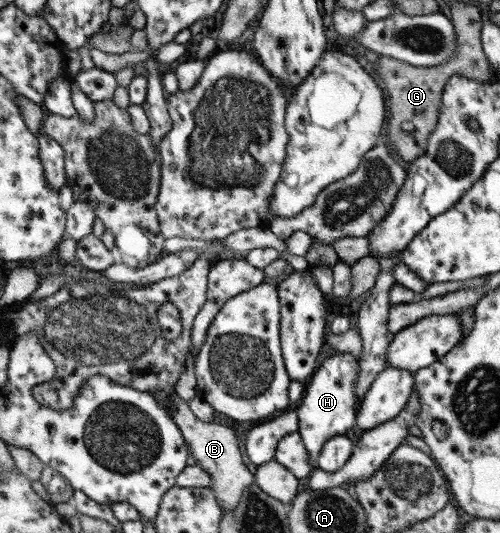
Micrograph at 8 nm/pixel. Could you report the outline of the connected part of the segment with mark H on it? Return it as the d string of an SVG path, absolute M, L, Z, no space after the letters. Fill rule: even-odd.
M337 353L324 360L309 378L305 394L293 407L297 414L298 434L309 452L313 472L318 468L318 455L324 442L333 436L346 435L346 431L357 424L356 415L360 399L356 396L354 381L359 373L356 357L349 353Z

